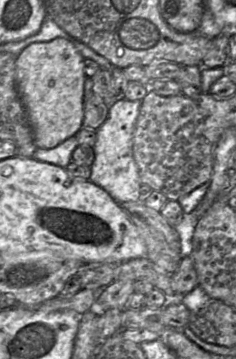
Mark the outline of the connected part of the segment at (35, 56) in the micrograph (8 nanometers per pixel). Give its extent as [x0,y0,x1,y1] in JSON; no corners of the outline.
[16,38,85,149]

